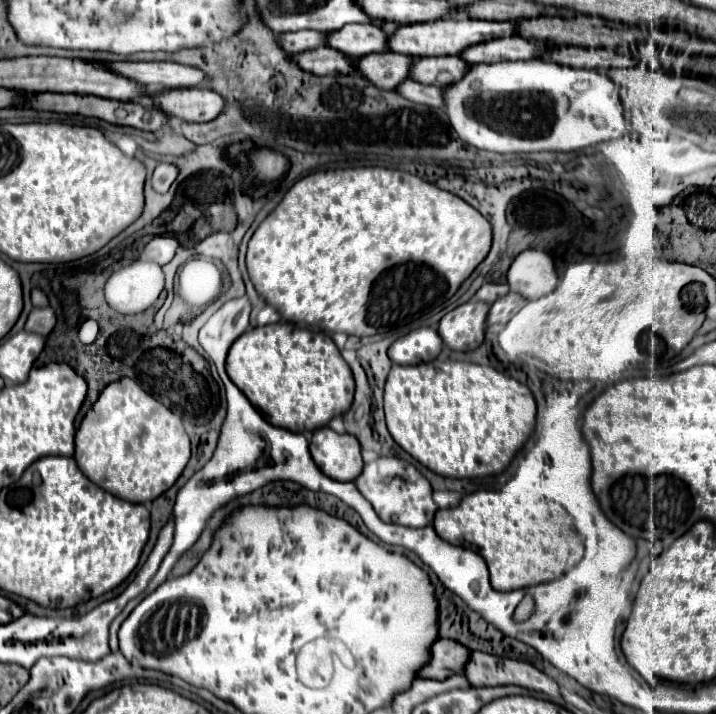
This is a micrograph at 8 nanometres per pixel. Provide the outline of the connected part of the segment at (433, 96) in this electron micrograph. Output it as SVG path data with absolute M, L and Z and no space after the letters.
M406 78L402 84L396 86L396 92L410 102L424 104L430 108L442 108L442 90L436 86L426 86L416 80Z

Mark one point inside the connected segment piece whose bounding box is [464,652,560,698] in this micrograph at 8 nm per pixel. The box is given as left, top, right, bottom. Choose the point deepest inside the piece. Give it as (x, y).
(483, 669)

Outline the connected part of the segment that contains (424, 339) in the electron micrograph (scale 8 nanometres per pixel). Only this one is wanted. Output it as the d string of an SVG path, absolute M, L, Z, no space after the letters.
M418 328L408 332L406 336L398 338L388 356L396 364L424 364L432 362L442 350L442 340L436 330L432 328Z

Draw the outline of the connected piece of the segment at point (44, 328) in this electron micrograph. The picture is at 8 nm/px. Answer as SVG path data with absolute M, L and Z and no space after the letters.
M34 308L26 320L26 330L40 336L48 336L54 324L56 324L56 316L52 308Z

